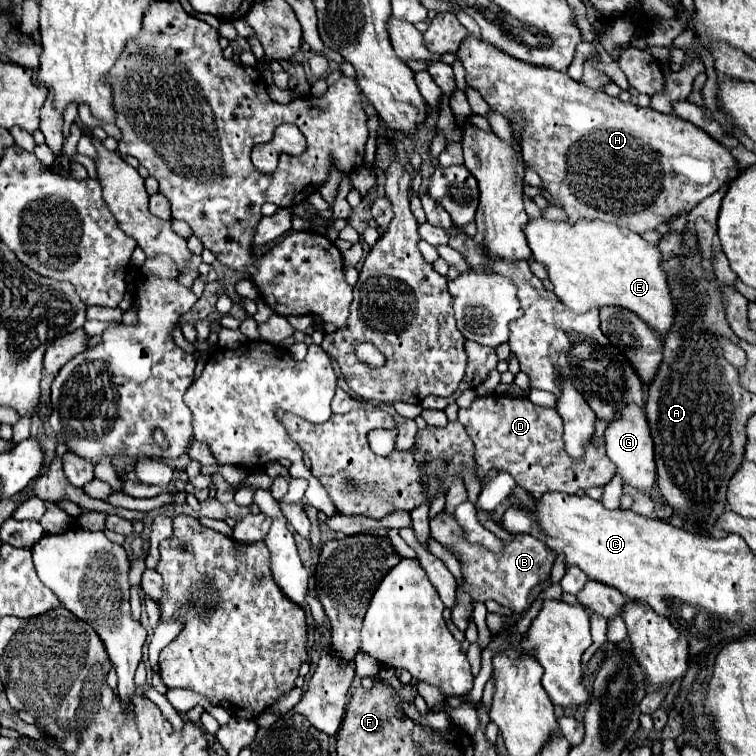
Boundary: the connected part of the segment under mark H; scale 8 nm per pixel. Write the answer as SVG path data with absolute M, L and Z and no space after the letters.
M474 34L464 38L458 56L466 68L466 82L482 94L492 110L500 112L504 118L522 116L522 158L526 166L540 174L544 188L554 198L552 204L562 208L568 220L600 218L642 234L654 230L668 220L668 216L676 216L676 212L692 210L698 202L720 190L728 174L736 170L736 160L730 150L688 120L630 102L624 104L602 90L574 82L566 72L532 66L510 54L504 56L500 48Z

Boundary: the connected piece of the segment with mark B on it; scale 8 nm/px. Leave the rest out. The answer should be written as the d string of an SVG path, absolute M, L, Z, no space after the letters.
M440 512L436 518L430 520L430 532L440 544L452 546L460 554L464 586L458 588L458 602L452 610L452 622L460 632L466 632L468 612L472 610L474 602L494 600L506 606L512 614L524 612L530 606L532 590L550 578L550 570L556 560L556 556L552 556L552 550L534 536L514 536L514 542L506 544L504 556L496 560L492 552L484 552L484 548L472 548L472 544L464 544L464 540L460 540L460 528L456 520L452 520L452 516L444 512Z

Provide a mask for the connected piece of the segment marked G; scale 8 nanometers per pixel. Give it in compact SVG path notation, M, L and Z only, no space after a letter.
M628 404L620 414L620 420L608 424L606 428L606 454L616 464L616 474L622 478L624 486L634 488L636 492L650 494L656 482L656 464L654 464L654 448L648 432L648 422L644 416L644 408L636 408L636 404Z

